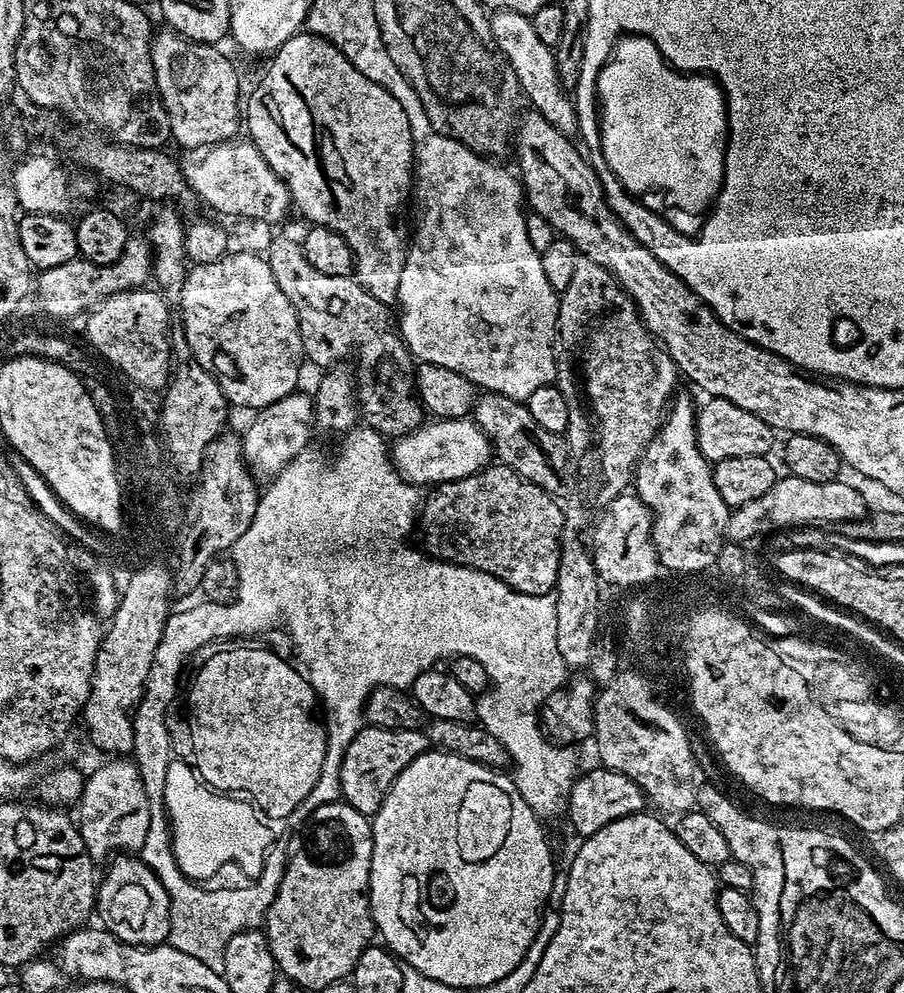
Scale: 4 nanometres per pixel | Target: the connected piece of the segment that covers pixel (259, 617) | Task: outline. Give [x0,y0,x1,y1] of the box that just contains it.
[134,426,578,825]

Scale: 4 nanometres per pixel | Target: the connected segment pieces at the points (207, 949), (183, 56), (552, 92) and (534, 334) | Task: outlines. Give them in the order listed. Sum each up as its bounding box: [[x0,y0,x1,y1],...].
[[138,807,285,972],[152,30,242,149],[490,8,578,138],[396,134,560,402]]

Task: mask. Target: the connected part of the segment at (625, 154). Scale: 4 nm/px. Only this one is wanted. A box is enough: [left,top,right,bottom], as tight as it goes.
[598,34,717,236]

